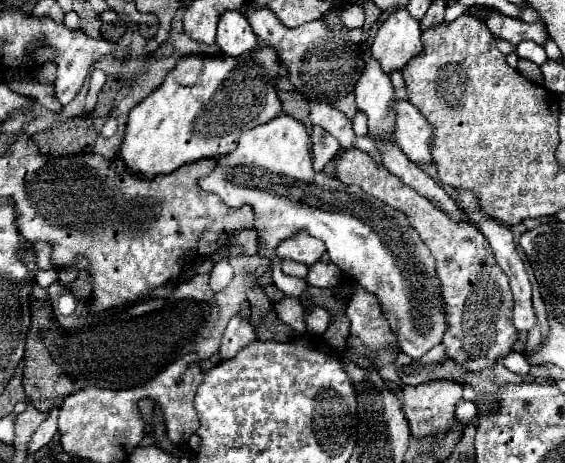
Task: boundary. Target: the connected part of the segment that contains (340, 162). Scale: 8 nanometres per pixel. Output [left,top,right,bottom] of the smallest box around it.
[334,148,518,372]

